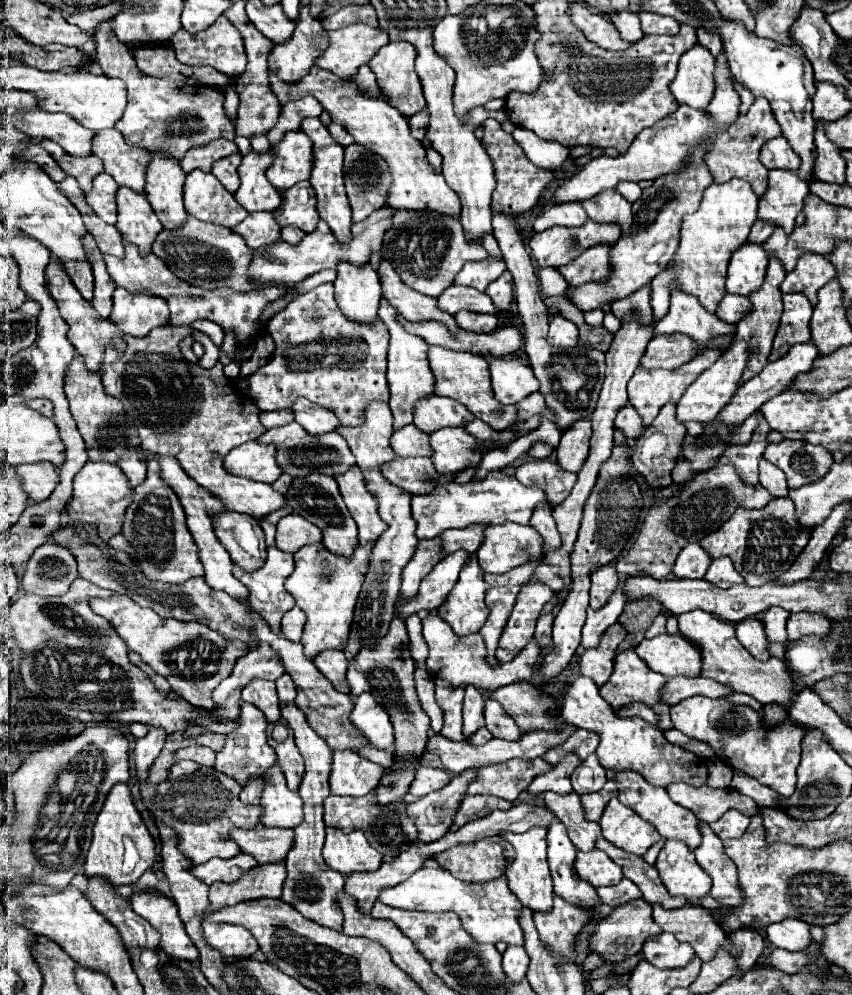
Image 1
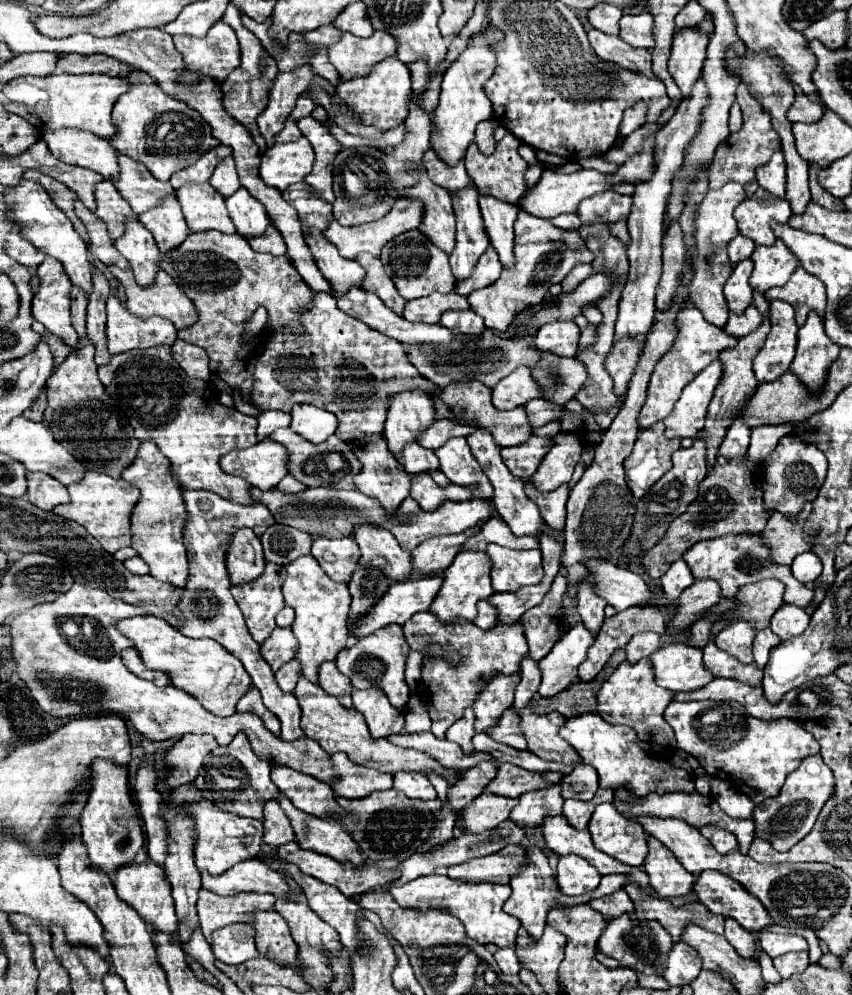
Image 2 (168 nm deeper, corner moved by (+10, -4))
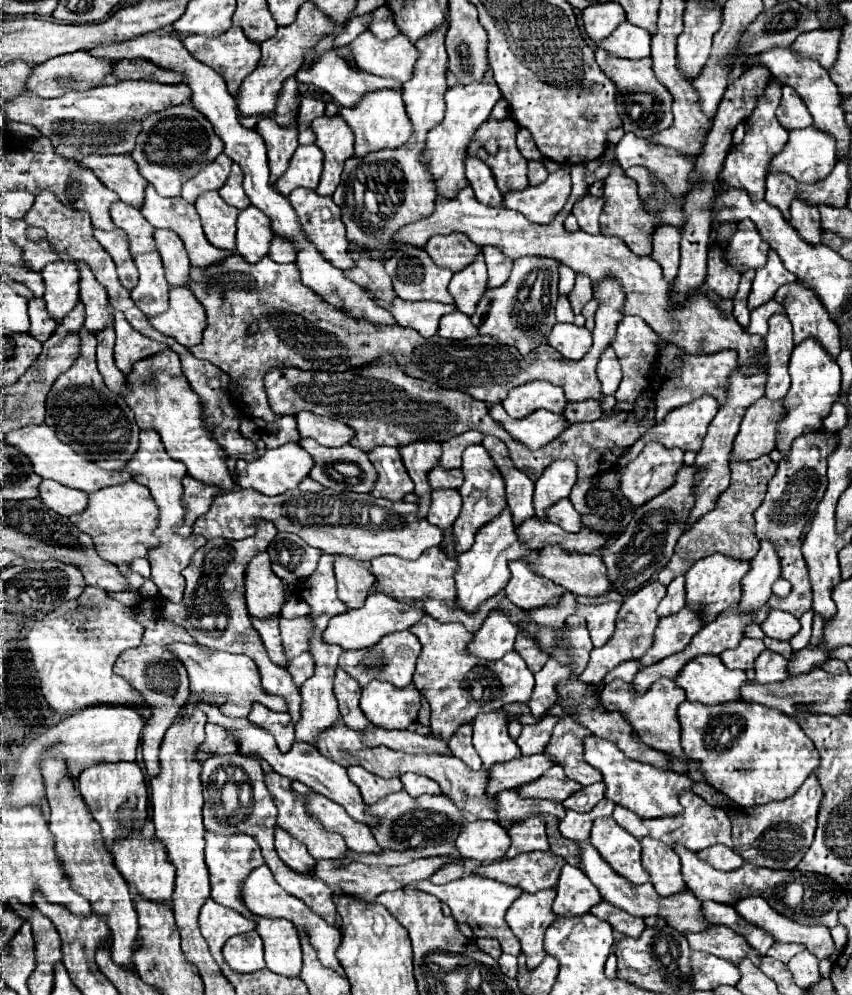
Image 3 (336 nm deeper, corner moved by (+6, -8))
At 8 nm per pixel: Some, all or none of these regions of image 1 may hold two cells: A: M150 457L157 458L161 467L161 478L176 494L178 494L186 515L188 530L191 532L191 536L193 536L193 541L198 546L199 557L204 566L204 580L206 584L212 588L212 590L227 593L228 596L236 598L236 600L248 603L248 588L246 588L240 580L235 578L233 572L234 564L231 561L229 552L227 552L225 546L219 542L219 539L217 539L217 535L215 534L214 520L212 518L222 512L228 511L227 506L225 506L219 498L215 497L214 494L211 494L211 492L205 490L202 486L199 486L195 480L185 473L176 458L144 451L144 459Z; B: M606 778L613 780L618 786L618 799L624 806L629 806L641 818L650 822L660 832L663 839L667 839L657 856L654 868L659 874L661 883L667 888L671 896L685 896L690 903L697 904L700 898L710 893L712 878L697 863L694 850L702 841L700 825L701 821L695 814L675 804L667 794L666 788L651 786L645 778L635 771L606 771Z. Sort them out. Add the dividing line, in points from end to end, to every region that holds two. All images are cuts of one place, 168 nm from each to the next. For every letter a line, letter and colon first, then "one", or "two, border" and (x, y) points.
A: one
B: two, border (667, 839), (681, 840), (693, 851)

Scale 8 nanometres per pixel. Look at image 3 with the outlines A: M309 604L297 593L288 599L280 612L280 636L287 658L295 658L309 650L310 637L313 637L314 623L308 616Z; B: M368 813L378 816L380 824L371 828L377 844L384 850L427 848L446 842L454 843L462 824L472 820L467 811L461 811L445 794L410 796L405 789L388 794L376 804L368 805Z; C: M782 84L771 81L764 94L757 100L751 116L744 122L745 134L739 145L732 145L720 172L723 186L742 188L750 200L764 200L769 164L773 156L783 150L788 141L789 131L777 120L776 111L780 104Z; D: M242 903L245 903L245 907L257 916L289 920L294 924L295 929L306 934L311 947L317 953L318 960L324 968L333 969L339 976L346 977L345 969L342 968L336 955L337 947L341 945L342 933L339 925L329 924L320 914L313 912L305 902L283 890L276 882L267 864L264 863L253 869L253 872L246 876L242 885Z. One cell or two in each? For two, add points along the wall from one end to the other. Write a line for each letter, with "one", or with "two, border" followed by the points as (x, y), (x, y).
A: two, border (307, 615), (291, 618), (280, 617)
B: one
C: one
D: one

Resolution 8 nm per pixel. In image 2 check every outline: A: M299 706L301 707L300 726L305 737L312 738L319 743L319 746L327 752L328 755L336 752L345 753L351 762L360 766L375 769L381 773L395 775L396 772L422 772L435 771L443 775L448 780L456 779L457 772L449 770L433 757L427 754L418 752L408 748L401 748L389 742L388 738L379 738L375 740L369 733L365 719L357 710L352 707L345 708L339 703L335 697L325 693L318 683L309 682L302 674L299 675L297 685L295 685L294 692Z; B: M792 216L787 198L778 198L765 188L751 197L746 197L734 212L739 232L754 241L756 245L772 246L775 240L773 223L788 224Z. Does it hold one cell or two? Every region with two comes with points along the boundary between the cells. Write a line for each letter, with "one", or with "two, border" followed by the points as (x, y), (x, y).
A: one
B: one

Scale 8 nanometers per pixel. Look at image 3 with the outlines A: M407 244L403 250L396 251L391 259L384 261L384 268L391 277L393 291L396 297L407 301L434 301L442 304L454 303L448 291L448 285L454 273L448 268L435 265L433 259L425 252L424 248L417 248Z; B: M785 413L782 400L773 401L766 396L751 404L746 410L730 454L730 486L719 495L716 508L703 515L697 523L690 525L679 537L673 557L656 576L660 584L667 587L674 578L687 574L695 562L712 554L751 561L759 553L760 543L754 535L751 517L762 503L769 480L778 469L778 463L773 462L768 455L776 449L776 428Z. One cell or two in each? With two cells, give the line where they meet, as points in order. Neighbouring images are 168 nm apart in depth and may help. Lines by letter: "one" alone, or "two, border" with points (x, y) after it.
A: one
B: two, border (767, 455), (761, 455), (750, 460), (732, 461)

